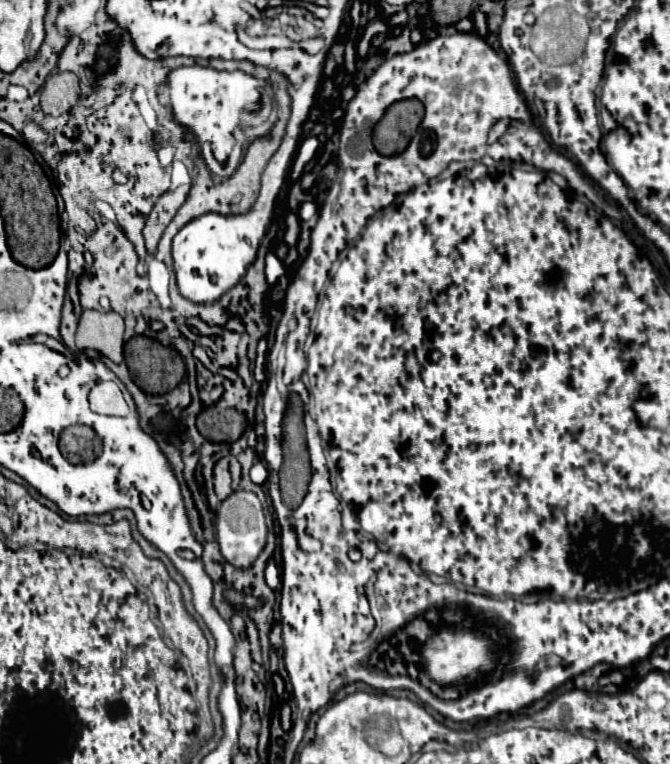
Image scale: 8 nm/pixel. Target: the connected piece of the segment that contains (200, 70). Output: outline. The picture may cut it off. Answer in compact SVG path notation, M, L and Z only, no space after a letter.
M199 65L177 67L169 73L169 105L173 107L175 119L193 131L193 141L209 141L213 155L219 161L225 161L235 139L233 131L239 125L243 109L257 109L261 81L245 75L243 71L215 71Z

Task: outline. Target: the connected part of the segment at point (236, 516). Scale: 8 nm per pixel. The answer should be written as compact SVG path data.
M235 491L221 505L215 515L216 541L225 560L235 567L249 567L261 553L267 537L266 518L261 501L255 493Z

